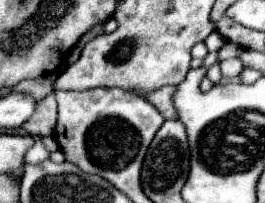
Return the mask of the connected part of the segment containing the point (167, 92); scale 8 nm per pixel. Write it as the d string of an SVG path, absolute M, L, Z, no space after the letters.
M162 86L158 90L152 90L150 94L146 94L144 98L158 108L158 112L164 116L164 118L172 118L176 120L176 110L172 106L172 94L174 94L176 86Z

